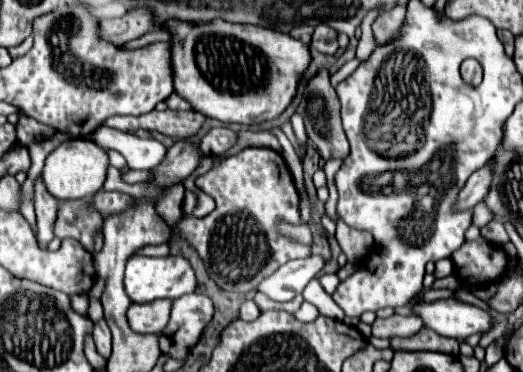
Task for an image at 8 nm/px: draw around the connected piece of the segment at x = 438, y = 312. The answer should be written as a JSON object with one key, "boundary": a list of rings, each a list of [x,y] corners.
{"boundary":[[[421,296],[413,304],[413,312],[427,328],[447,338],[465,340],[475,332],[487,332],[491,328],[491,318],[485,310],[461,300],[427,302]]]}

